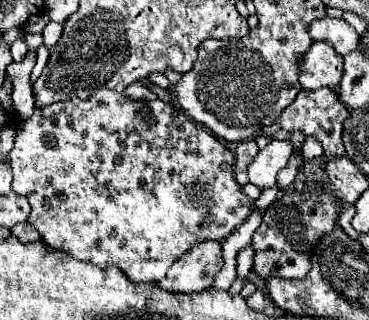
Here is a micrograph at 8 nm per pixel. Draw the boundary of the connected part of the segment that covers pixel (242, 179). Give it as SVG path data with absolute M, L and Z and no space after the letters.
M246 140L246 142L240 142L234 150L236 154L236 164L234 164L234 176L236 176L236 182L238 184L248 184L248 174L246 174L246 168L248 164L254 160L254 154L258 154L258 146L254 140Z

